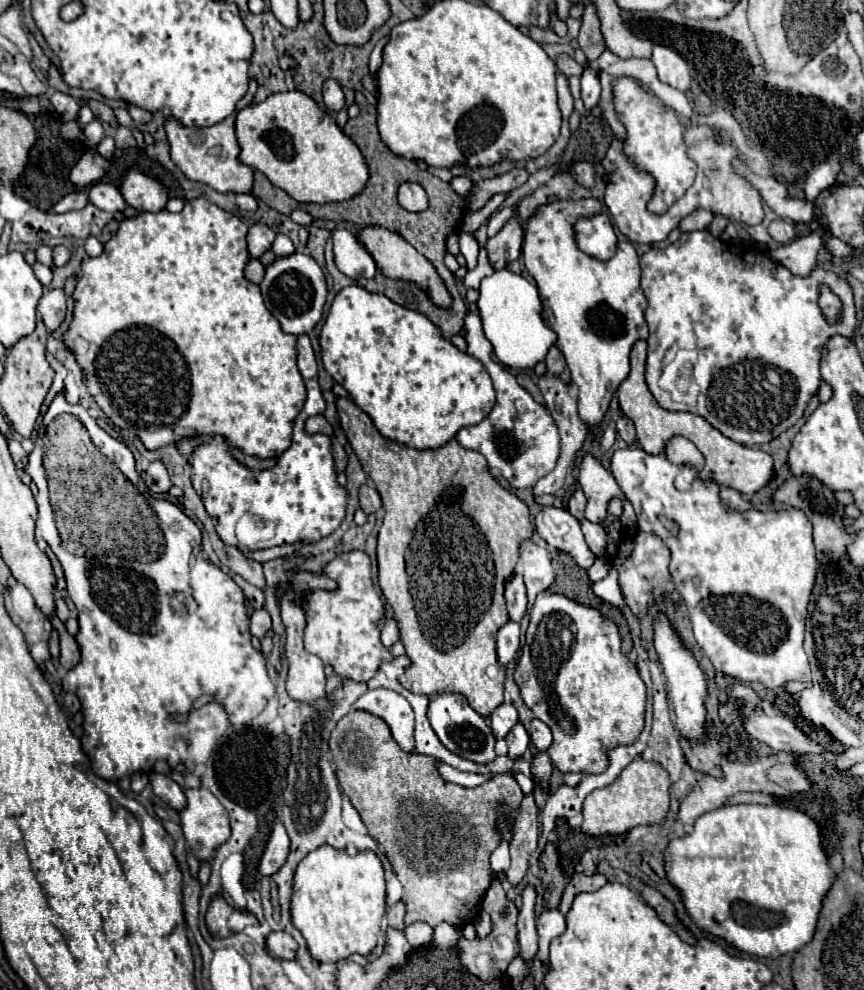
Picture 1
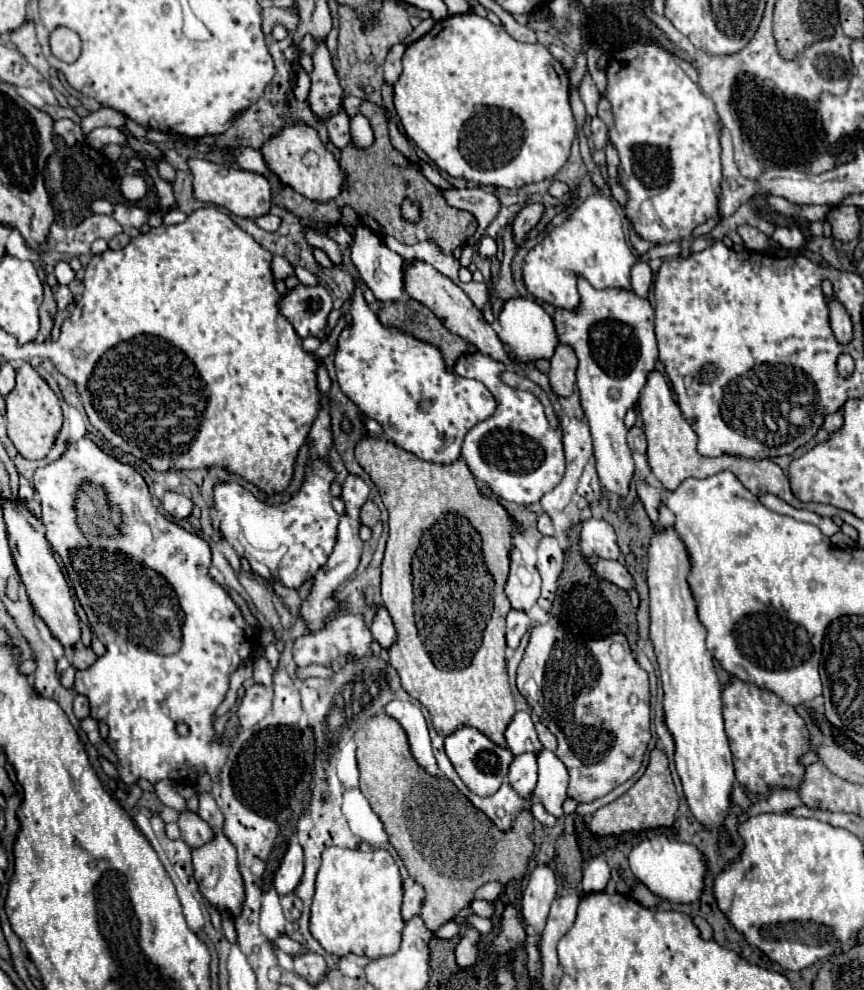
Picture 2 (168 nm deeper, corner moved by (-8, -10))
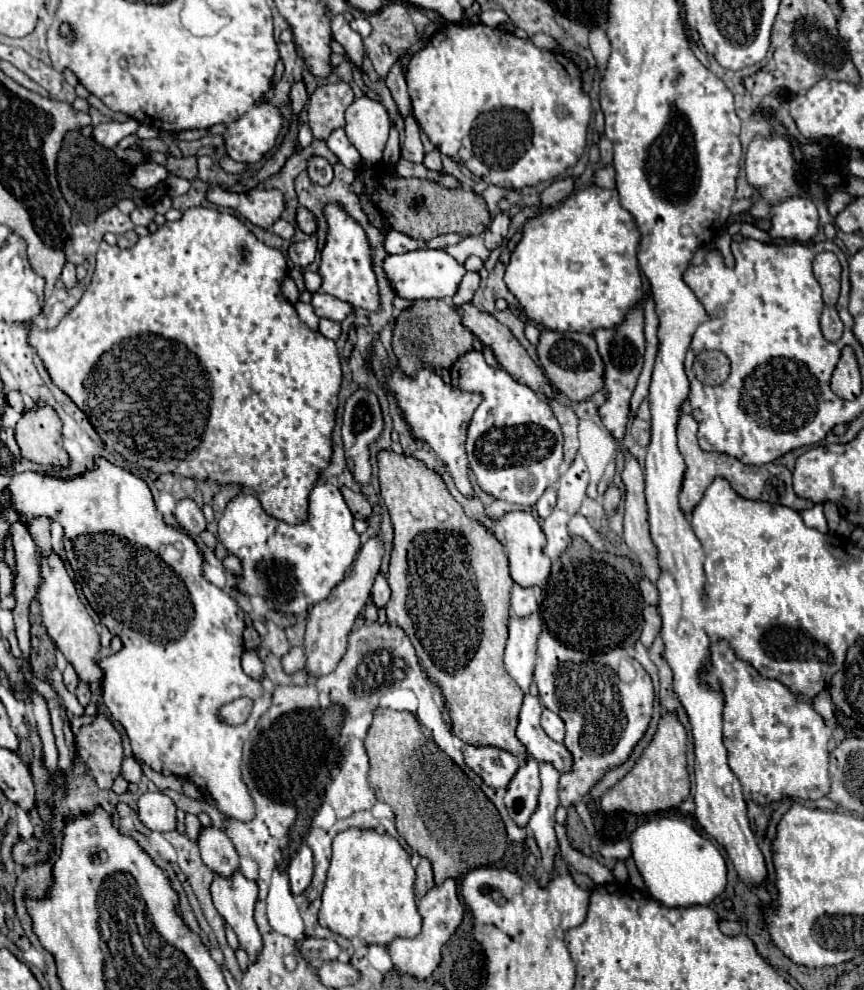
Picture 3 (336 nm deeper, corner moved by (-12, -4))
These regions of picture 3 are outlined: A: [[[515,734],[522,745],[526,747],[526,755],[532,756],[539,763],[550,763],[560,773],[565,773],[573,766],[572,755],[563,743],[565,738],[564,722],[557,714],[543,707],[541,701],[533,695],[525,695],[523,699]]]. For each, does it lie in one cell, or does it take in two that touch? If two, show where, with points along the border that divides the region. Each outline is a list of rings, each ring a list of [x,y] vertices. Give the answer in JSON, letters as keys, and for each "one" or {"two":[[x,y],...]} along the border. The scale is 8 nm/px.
{"A":{"two":[[543,707],[540,712],[541,728],[554,741],[562,743]]}}

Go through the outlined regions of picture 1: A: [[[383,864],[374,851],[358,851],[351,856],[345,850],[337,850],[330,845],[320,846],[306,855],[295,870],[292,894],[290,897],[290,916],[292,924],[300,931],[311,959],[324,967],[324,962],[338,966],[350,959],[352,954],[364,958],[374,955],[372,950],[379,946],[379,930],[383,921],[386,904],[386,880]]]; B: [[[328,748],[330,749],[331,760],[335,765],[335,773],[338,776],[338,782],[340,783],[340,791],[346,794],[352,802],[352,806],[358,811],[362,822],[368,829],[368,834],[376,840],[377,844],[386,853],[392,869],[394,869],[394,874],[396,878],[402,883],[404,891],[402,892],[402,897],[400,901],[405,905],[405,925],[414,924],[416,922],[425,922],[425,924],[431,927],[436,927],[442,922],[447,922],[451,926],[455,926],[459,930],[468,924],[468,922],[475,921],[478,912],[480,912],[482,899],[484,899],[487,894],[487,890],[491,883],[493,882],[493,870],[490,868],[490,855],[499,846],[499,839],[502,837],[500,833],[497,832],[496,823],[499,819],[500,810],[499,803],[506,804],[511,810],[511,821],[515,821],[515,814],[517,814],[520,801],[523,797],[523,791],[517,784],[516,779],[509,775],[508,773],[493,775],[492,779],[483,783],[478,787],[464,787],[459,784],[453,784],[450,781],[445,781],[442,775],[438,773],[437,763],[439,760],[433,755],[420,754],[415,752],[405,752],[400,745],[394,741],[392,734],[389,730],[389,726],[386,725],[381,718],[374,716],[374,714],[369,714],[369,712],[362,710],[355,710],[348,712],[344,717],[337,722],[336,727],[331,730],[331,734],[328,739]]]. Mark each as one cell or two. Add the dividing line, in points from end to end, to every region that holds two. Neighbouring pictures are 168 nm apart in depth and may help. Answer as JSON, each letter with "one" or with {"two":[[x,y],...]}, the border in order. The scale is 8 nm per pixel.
{"A":"one","B":"one"}

